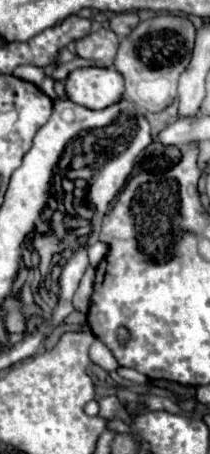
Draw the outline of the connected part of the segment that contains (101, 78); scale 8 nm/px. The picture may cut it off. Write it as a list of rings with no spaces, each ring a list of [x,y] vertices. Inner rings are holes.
[[[83,67],[65,79],[67,97],[87,109],[105,109],[123,99],[123,77],[115,69]]]

